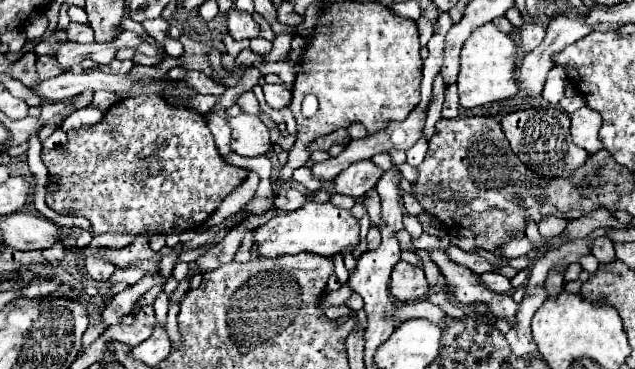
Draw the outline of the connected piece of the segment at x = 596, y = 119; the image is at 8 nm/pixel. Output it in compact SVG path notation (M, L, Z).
M579 108L571 114L571 136L573 142L581 148L585 148L589 154L595 154L603 148L603 142L599 140L599 128L603 120L601 114L591 108Z

